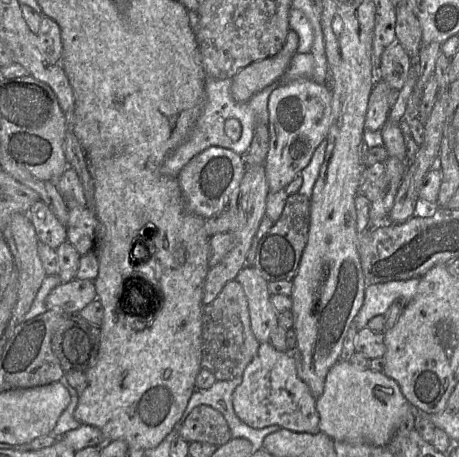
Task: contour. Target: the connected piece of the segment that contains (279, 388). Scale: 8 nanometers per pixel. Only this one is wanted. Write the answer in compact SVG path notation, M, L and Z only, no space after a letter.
M270 342L260 343L258 351L242 374L232 401L238 418L252 428L277 425L294 432L319 432L316 398L307 384L297 375L295 360L289 351L278 351Z

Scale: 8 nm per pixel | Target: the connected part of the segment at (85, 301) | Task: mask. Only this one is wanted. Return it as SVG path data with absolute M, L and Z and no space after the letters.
M73 279L56 286L47 296L46 306L48 310L76 315L96 298L93 281Z

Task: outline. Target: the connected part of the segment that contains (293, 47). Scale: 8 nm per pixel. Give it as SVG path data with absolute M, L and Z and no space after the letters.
M290 30L282 49L277 54L242 68L232 78L230 91L234 100L248 102L256 93L279 81L297 53L298 45L298 34Z

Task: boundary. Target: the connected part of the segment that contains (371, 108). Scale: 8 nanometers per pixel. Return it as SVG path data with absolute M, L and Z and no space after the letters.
M378 78L374 82L365 119L366 129L381 131L388 121L392 106L395 104L396 93L384 79Z

